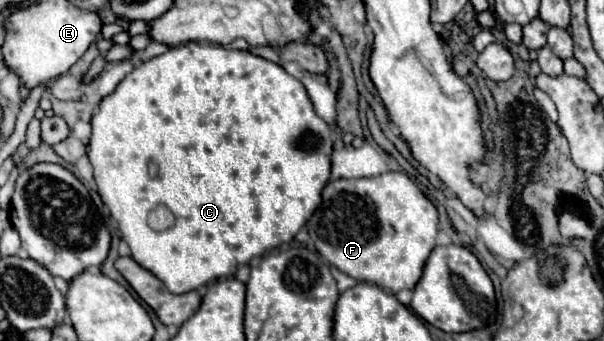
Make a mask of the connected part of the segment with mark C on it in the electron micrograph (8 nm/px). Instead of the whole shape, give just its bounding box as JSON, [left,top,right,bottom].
[87,42,333,294]

